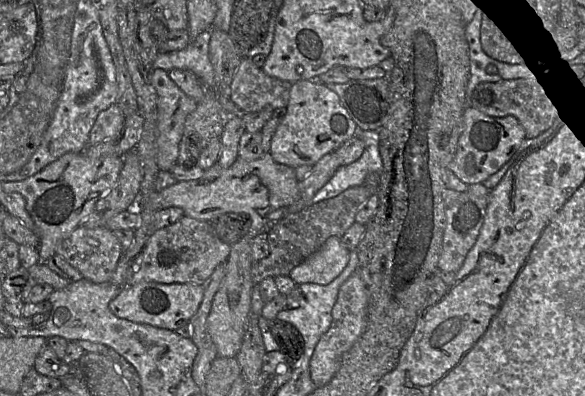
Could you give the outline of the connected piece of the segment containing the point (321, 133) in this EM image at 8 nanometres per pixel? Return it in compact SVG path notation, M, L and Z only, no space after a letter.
M301 80L292 84L286 114L272 138L269 153L275 162L295 169L303 165L313 166L324 155L336 151L343 143L356 136L358 131L357 124L334 91L317 80Z

